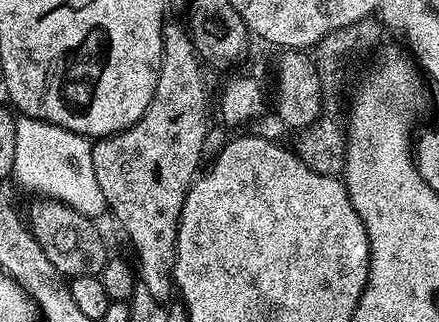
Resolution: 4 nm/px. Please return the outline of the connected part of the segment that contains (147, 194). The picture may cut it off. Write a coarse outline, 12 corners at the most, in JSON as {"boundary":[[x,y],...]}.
{"boundary":[[164,23],[155,93],[91,145],[97,186],[153,299],[173,296],[181,206],[205,157],[207,88]]}

